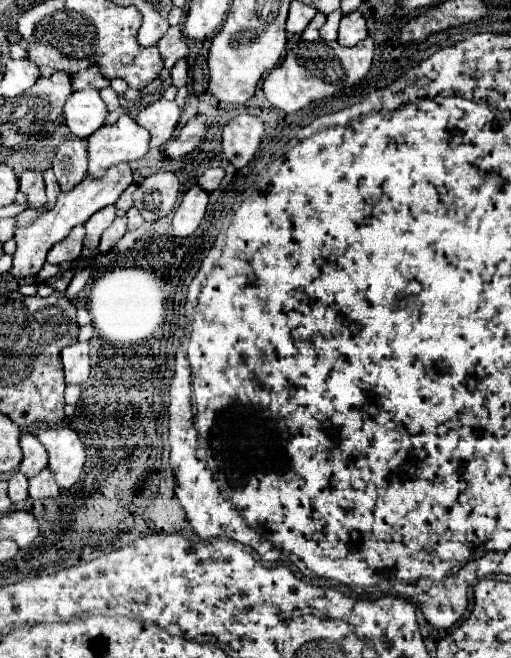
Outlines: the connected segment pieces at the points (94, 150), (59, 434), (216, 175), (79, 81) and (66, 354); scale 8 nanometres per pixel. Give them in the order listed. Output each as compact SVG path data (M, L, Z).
M123 114L113 126L103 126L89 138L89 174L103 176L109 166L141 160L149 152L149 132Z
M45 426L37 432L37 438L49 454L49 468L57 486L75 486L85 464L85 448L77 432L67 426Z
M209 168L209 170L199 178L197 184L199 184L205 192L213 192L213 190L221 184L223 176L225 176L225 170L223 170L223 168Z
M97 66L93 68L87 68L87 70L81 70L77 74L73 74L73 88L75 90L85 90L85 88L107 88L109 86L109 80L105 80L99 72Z
M75 342L61 352L65 368L65 384L83 384L90 374L90 348L88 343Z

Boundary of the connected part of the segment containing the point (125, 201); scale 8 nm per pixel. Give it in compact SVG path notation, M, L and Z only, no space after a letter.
M131 184L131 186L121 194L121 198L119 198L117 204L115 204L117 216L125 216L127 210L133 206L133 192L135 192L135 190L137 190L137 184Z

